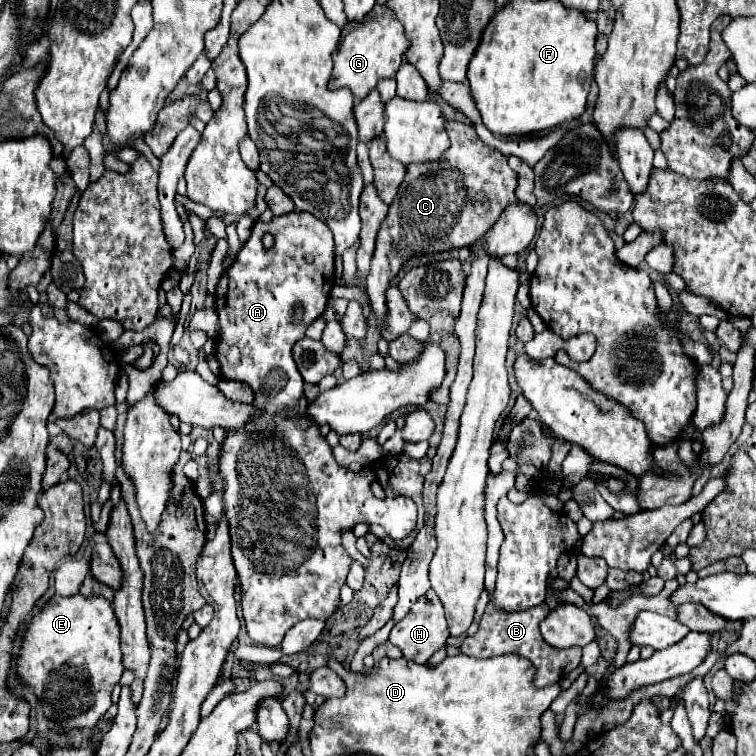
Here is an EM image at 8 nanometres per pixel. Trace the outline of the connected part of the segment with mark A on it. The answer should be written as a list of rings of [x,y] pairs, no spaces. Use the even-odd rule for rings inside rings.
[[[292,211],[288,215],[274,217],[270,223],[256,221],[252,227],[250,239],[242,245],[242,249],[236,255],[236,261],[230,269],[226,269],[216,285],[216,313],[218,313],[218,335],[216,335],[216,359],[222,369],[222,379],[248,383],[256,395],[254,403],[264,413],[274,413],[274,409],[282,409],[284,405],[290,405],[292,409],[302,409],[306,405],[304,397],[304,379],[296,369],[296,363],[292,359],[292,347],[296,341],[306,337],[306,329],[324,313],[330,297],[330,289],[334,285],[334,241],[330,227],[318,217],[312,217],[310,213]],[[272,233],[276,243],[272,249],[262,247],[262,235]],[[296,303],[302,303],[306,313],[300,325],[292,325],[292,309]],[[230,345],[240,347],[242,351],[242,363],[236,369],[228,369],[224,355]]]

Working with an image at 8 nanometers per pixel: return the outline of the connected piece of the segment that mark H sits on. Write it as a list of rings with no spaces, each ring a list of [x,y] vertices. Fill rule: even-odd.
[[[428,589],[416,603],[414,607],[410,609],[410,613],[398,621],[390,633],[390,643],[396,645],[402,655],[406,659],[412,659],[416,663],[426,663],[434,651],[438,651],[440,647],[446,645],[446,639],[448,639],[448,623],[446,623],[446,615],[444,615],[444,607],[438,599],[438,595],[434,593],[434,589]]]

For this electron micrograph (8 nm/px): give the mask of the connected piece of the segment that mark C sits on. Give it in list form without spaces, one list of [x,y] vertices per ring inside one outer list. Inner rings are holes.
[[[446,121],[446,131],[452,141],[450,149],[438,161],[406,167],[406,177],[378,231],[368,275],[368,295],[372,313],[380,321],[378,329],[386,325],[386,291],[408,259],[470,247],[484,237],[508,205],[518,203],[514,193],[518,173],[508,167],[506,155],[484,145],[474,127],[466,123]]]

